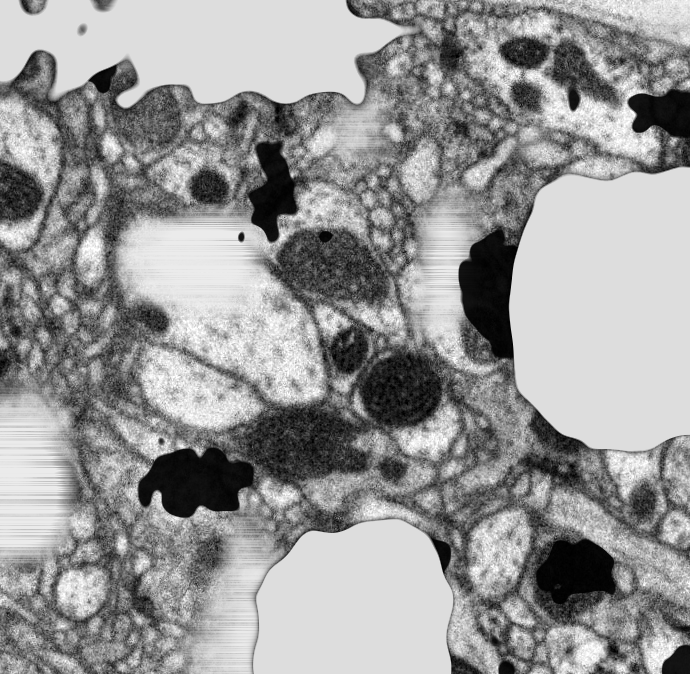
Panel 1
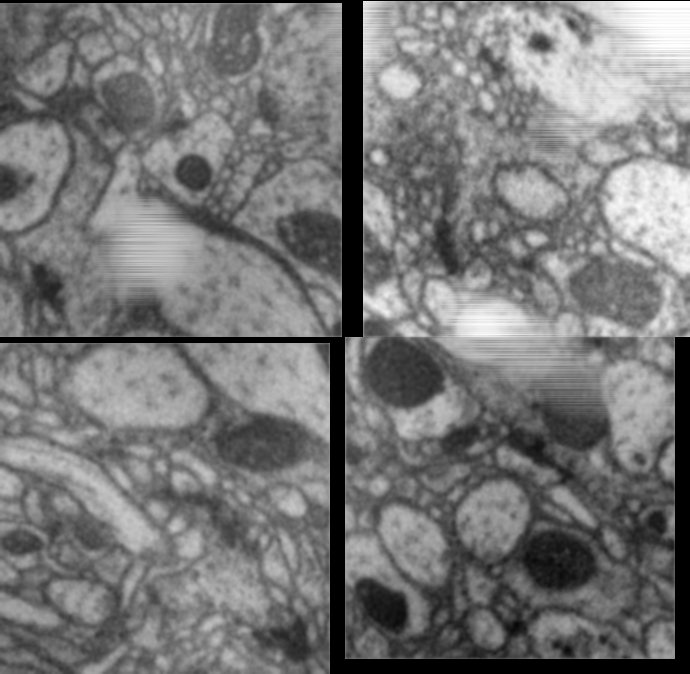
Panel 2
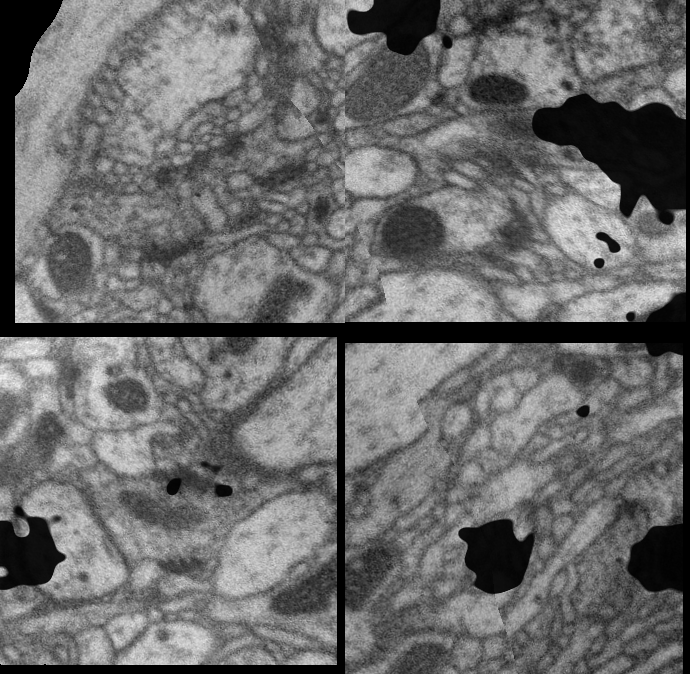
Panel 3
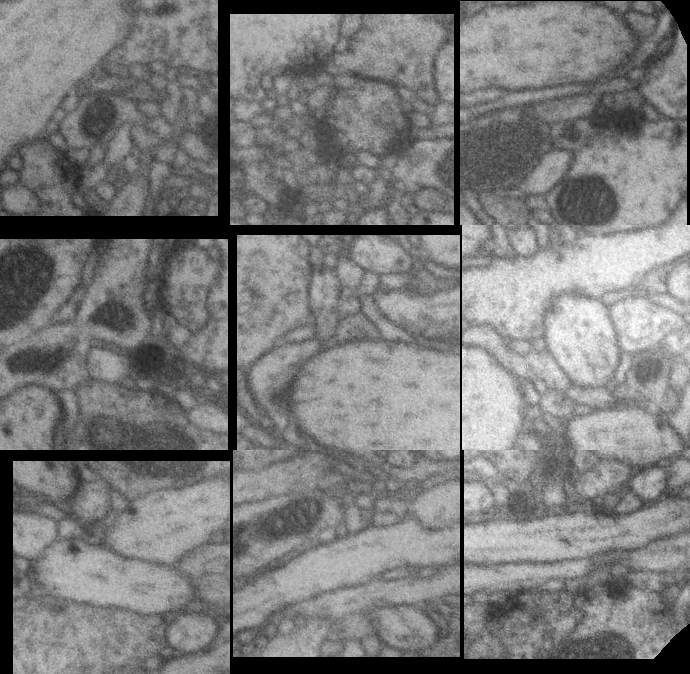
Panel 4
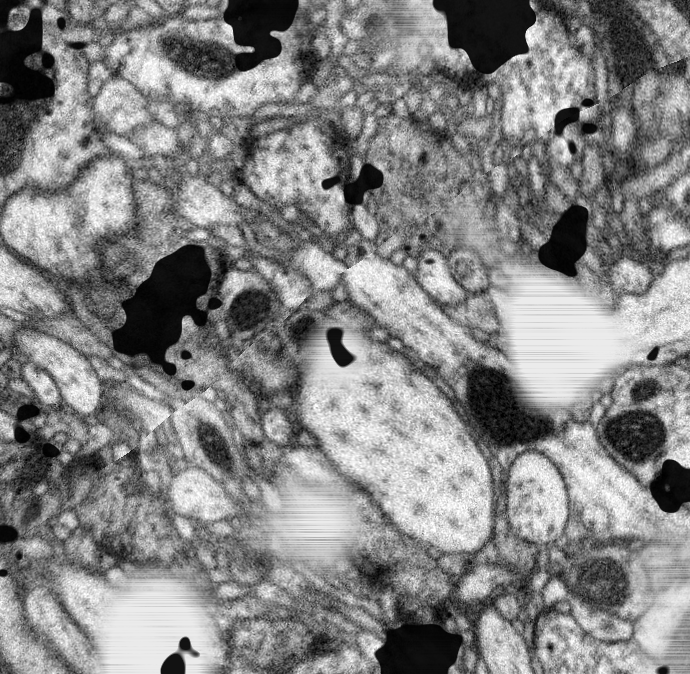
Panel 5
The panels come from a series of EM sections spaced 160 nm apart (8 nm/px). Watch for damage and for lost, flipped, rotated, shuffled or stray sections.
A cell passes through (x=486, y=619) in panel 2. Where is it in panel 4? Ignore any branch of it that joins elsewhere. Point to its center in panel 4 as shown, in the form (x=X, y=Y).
(x=650, y=484)

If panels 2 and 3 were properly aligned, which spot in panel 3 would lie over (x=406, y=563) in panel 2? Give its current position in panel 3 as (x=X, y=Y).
(x=586, y=355)

